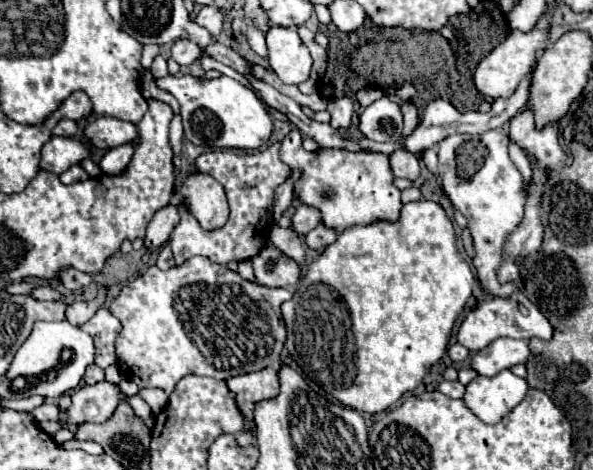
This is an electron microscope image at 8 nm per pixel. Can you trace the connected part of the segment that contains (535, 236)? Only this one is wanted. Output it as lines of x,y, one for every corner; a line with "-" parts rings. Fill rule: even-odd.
525,151
525,155
529,159
533,175
531,175
531,181
525,191
527,193
525,217
523,217
521,225
517,227
517,231
513,231
513,235
509,235
509,239
505,243
505,263
501,265
501,271
499,271
499,279
503,283
517,277
519,267
515,263
511,263
511,259
537,253
541,249
541,241
543,241
541,195
543,195
543,183
547,181
547,173
543,171
539,161
529,151

